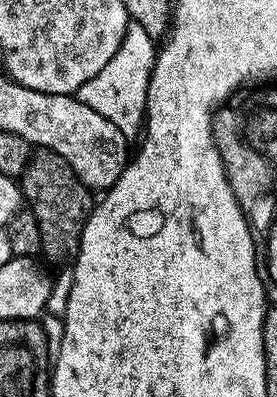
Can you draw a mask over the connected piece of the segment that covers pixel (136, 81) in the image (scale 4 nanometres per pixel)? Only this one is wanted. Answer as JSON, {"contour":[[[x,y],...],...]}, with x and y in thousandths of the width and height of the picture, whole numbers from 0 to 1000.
{"contour":[[[466,58],[455,86],[440,96],[440,116],[426,116],[426,136],[325,196],[271,234],[278,252],[292,252],[325,277],[354,277],[368,297],[412,307],[426,327],[440,327],[451,343],[487,345],[491,330],[509,330],[513,315],[527,302],[527,275],[534,267],[534,209],[549,169],[563,154],[567,113],[527,76],[513,76],[505,60]]]}

